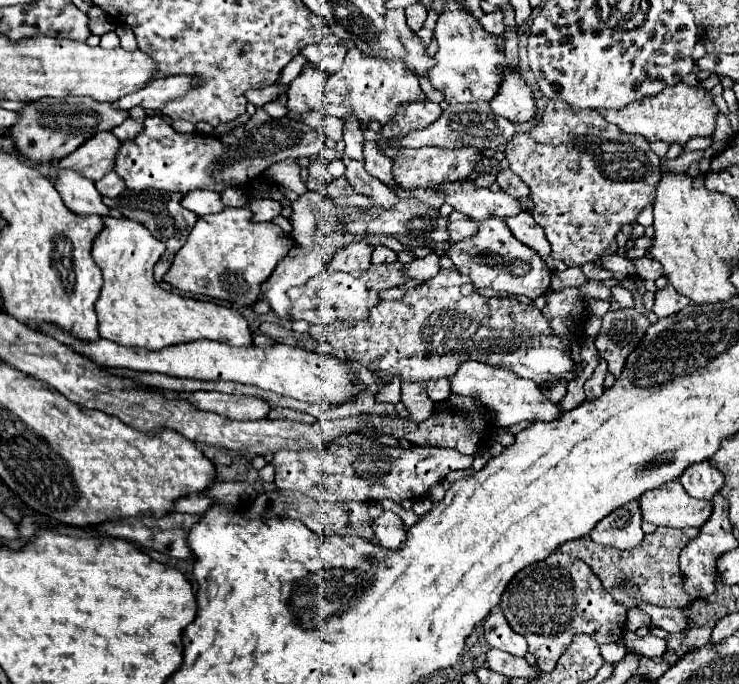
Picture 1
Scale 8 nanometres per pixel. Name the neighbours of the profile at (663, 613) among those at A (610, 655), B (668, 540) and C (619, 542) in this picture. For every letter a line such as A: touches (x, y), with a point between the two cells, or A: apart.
A: apart
B: touches (660, 605)
C: apart

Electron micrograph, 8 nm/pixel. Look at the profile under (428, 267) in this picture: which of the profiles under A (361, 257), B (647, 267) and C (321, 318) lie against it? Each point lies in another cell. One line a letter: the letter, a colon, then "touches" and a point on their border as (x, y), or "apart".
A: apart
B: apart
C: touches (406, 272)

